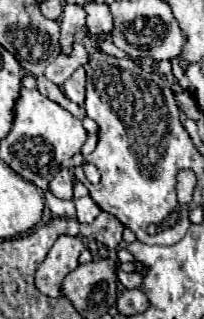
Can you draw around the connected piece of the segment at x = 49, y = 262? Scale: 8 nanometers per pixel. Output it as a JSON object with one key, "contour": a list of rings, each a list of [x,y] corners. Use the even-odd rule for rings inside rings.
{"contour":[[[59,237],[51,247],[49,255],[35,273],[35,285],[43,295],[58,298],[61,295],[61,279],[79,267],[79,253],[83,251],[83,241],[79,237]]]}

